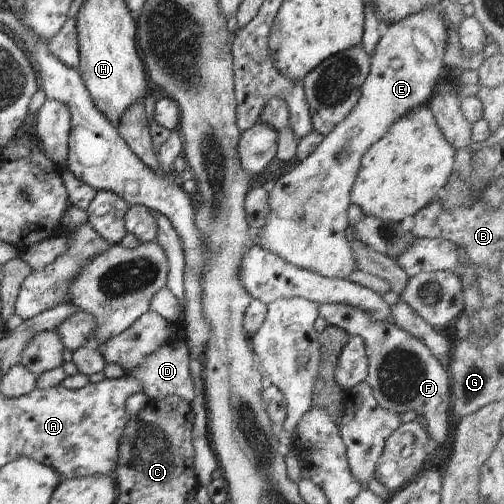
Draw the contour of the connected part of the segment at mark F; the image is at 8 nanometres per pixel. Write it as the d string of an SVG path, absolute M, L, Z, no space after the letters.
M322 303L319 304L319 315L327 320L328 325L362 338L368 359L368 374L364 382L372 389L377 403L384 410L399 415L416 412L419 420L425 418L431 445L438 444L439 447L448 436L446 418L452 405L452 384L448 370L430 350L410 333L398 328L392 320L375 322L369 313L350 305Z

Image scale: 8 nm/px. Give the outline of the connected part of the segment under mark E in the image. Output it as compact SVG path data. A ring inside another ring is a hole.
M442 4L430 9L424 9L416 14L403 18L393 25L382 27L382 34L374 52L371 54L369 75L361 88L361 97L354 108L343 118L330 134L317 146L308 158L300 161L291 172L275 181L275 186L269 192L270 212L266 226L258 232L258 242L264 250L277 254L286 262L295 264L301 269L321 274L331 279L344 279L344 276L358 270L354 253L345 237L348 228L348 208L351 205L351 190L356 175L361 167L364 153L376 144L387 132L390 126L408 114L412 109L426 106L433 95L435 85L441 76L444 64L448 22L442 16Z

